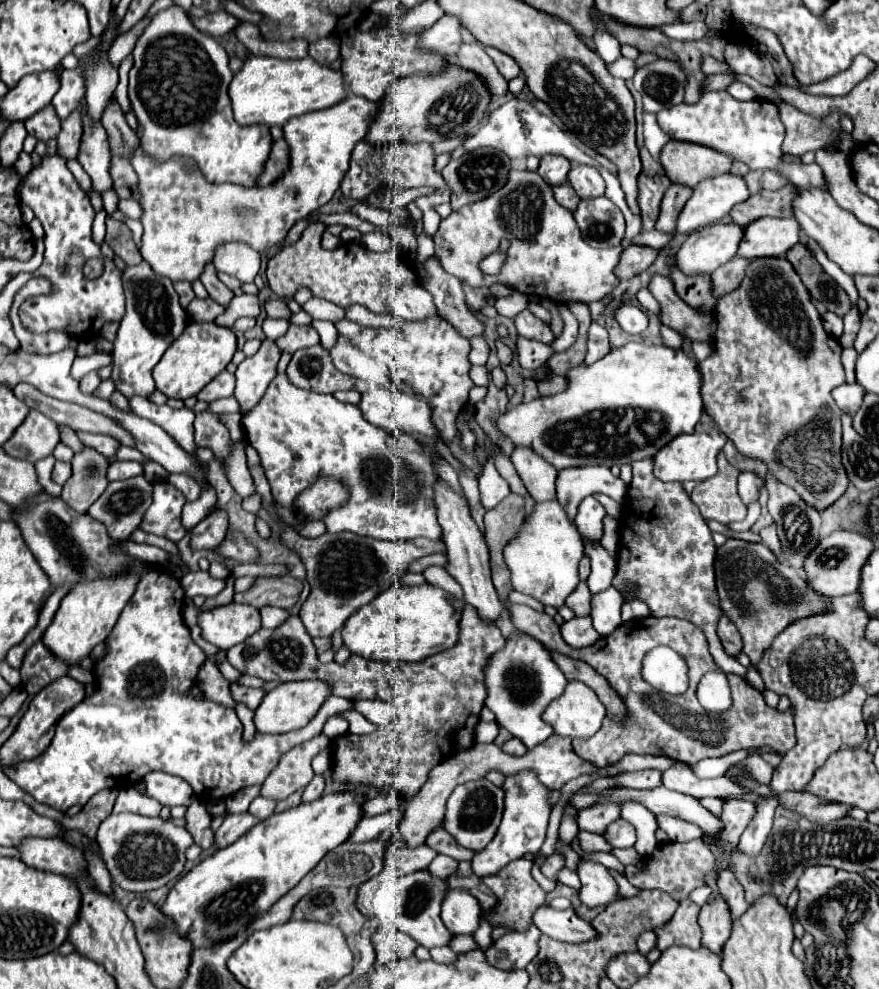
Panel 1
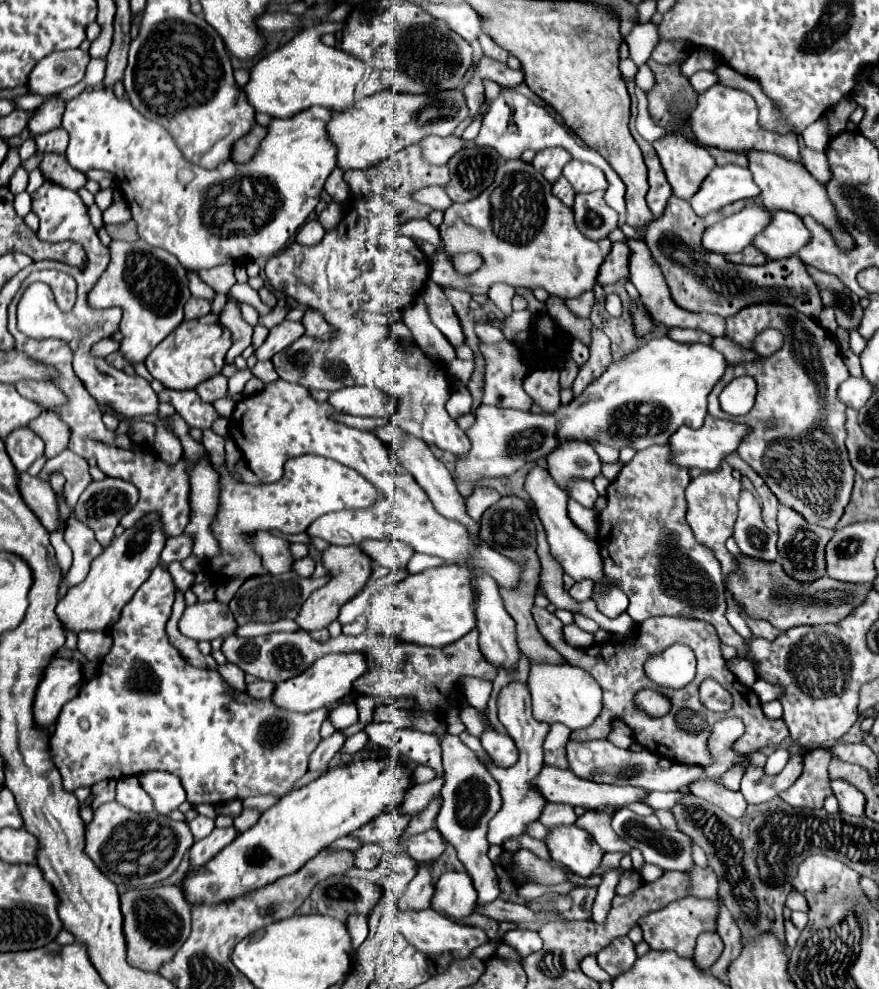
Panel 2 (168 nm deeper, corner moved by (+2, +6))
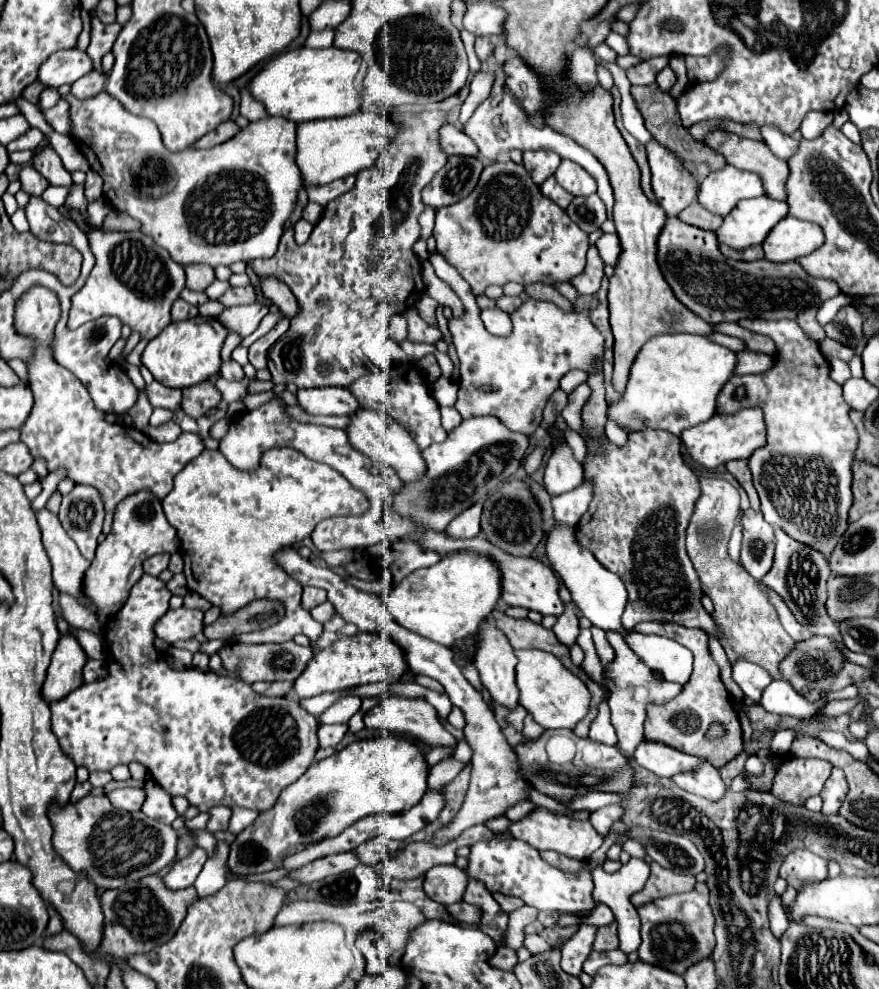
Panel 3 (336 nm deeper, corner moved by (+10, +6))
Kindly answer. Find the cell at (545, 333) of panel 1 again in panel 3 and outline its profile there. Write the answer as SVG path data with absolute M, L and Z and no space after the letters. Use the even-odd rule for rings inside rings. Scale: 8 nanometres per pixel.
M494 307L494 309L484 309L480 317L482 317L484 327L486 327L492 335L498 335L498 337L510 335L510 331L512 331L510 315L504 313L504 311L500 311L498 307Z

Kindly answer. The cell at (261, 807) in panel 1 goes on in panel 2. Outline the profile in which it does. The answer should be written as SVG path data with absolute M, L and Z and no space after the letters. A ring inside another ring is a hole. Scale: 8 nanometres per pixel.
M244 807L242 809L242 813L240 813L240 817L236 817L234 819L234 823L236 823L236 829L240 829L240 833L242 831L246 831L246 829L250 829L256 821L258 821L258 817L260 817L262 813L258 811L258 809L248 809L248 807Z

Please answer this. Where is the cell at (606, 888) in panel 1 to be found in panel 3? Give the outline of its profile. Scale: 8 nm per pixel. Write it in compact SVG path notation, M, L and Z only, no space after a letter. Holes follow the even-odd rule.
M536 807L532 809L526 817L522 817L520 821L510 823L508 827L508 835L512 835L514 839L526 841L536 849L552 849L558 853L564 853L566 857L572 859L588 859L604 841L604 837L592 827L590 821L578 821L578 819L570 819L562 813L554 813L546 807Z

